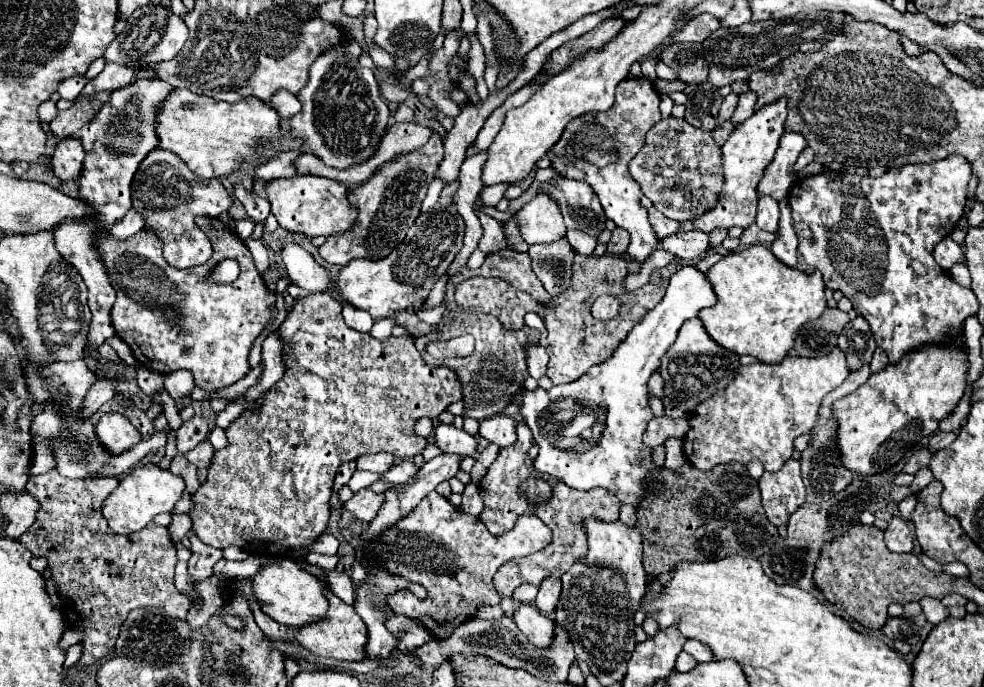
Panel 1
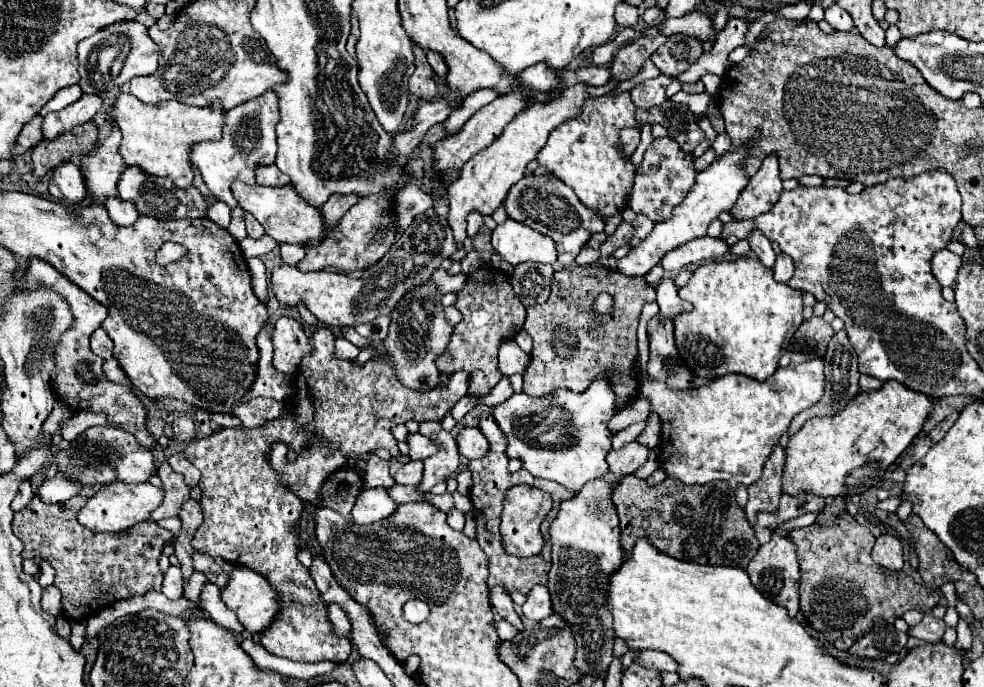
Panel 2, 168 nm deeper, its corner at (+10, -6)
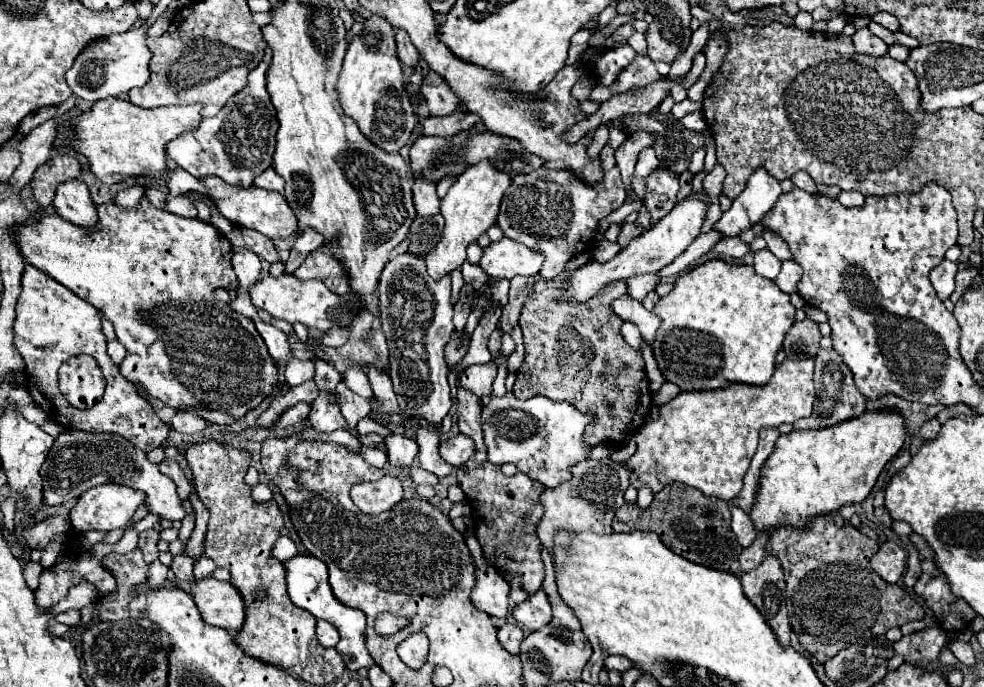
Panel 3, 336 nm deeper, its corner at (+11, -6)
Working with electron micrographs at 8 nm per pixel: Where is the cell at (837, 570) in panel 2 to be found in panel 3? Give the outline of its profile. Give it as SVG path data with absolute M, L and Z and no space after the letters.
M833 515L813 519L813 525L807 531L793 527L779 527L769 535L765 545L765 555L779 559L785 573L785 603L789 611L789 625L795 631L799 643L807 653L811 653L819 663L825 663L837 655L843 647L855 645L863 639L885 635L891 627L903 627L913 619L923 619L923 607L907 595L899 585L885 583L869 565L869 559L878 551L880 545L876 540L865 537L849 523L839 529L833 523Z

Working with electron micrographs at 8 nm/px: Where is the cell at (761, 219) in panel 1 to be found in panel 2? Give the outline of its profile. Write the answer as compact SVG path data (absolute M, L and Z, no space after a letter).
M750 231L750 239L748 239L748 241L750 241L752 251L758 255L758 259L760 259L766 267L772 267L776 255L774 255L774 251L772 251L772 247L770 247L770 241L762 235L762 231Z

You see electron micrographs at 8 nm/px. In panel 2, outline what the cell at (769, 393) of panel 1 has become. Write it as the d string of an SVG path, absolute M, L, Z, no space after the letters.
M812 359L800 365L790 363L788 367L776 369L776 373L766 381L756 381L746 375L722 375L712 379L710 383L690 389L690 391L672 391L662 381L644 379L638 387L638 395L650 401L650 409L660 415L662 431L660 431L660 467L668 477L676 477L688 485L704 485L708 481L724 479L730 487L744 483L752 485L758 475L762 475L762 467L774 449L774 443L788 431L792 419L814 405L824 391L824 359Z

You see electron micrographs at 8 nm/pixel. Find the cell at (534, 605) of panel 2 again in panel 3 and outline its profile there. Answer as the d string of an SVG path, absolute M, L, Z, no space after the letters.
M543 589L531 595L527 601L513 607L513 617L525 625L529 631L539 631L551 619L551 605Z

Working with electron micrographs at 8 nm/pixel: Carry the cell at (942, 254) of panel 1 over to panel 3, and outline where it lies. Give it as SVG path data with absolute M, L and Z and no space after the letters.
M947 259L943 263L939 263L931 271L931 275L929 275L931 283L933 283L933 287L937 291L937 297L941 301L947 301L949 295L953 293L953 289L955 289L955 273L957 273L957 263L947 261Z

